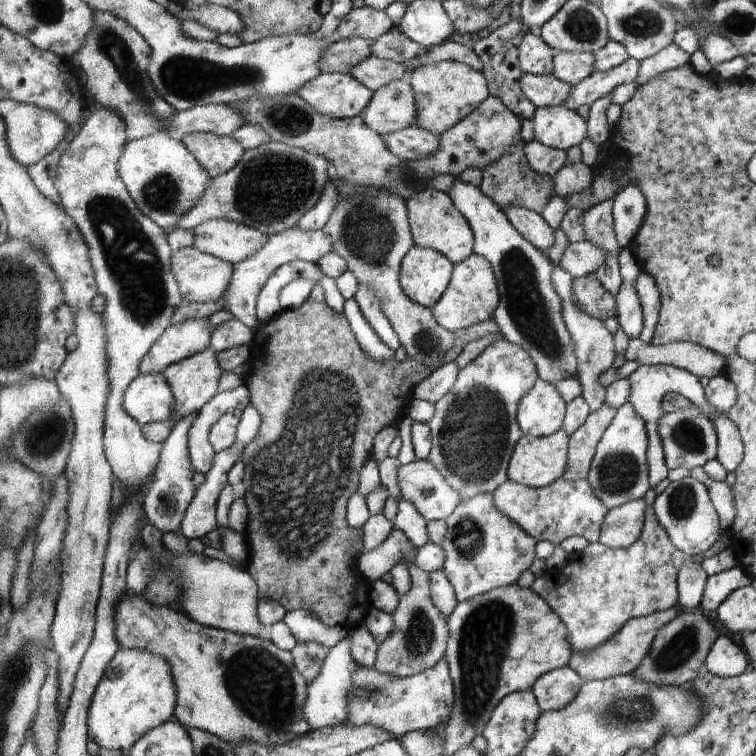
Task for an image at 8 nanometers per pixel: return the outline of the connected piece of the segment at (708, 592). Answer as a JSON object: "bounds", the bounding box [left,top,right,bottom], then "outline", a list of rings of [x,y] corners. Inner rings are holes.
{"bounds":[698,564,752,612],"outline":[[[740,564],[735,565],[731,570],[709,575],[704,586],[703,598],[698,605],[703,610],[713,612],[736,588],[747,586],[751,581],[752,577],[741,568]]]}

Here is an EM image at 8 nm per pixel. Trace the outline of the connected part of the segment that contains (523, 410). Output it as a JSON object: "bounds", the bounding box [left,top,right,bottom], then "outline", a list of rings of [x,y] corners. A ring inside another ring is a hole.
{"bounds":[518,378,567,437],"outline":[[[541,378],[520,402],[518,421],[525,435],[546,437],[564,428],[567,405],[559,389]]]}

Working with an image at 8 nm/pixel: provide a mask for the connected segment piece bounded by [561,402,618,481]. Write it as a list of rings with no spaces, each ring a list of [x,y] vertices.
[[[605,402],[603,407],[589,415],[585,424],[571,437],[568,467],[561,479],[576,481],[588,478],[599,443],[617,413],[615,407],[610,407],[610,404]]]

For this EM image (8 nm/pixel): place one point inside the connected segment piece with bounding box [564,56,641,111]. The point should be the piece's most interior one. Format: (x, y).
(600, 84)

